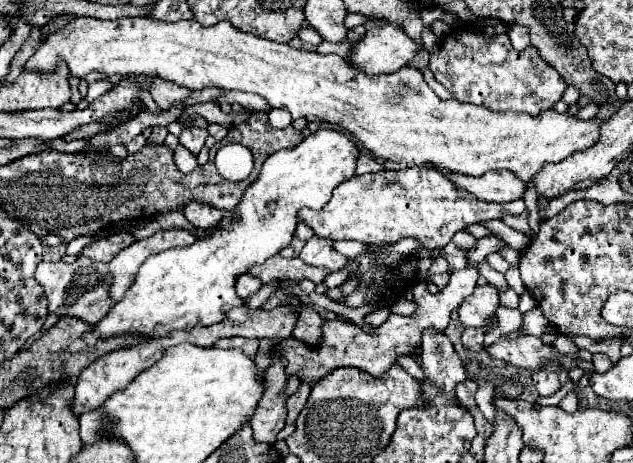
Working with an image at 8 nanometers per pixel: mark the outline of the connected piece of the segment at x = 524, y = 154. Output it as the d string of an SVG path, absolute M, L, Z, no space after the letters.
M74 18L70 24L50 34L44 44L34 52L34 56L24 64L26 70L40 74L52 74L58 68L58 62L64 62L70 70L70 76L84 78L90 72L102 72L106 76L130 76L130 74L148 74L174 84L186 86L190 90L200 88L222 88L222 90L240 90L260 94L272 108L284 108L292 118L316 116L320 120L340 124L352 132L366 150L376 158L386 160L404 160L410 168L432 164L446 168L450 172L482 176L488 170L504 168L514 172L520 180L528 182L546 162L560 162L576 150L584 150L598 140L598 124L594 120L578 120L576 116L558 114L546 110L538 116L512 114L512 112L492 112L482 106L462 104L458 100L440 100L434 90L424 82L422 72L404 66L394 74L376 74L368 76L364 70L352 66L348 58L336 54L318 54L314 50L294 48L290 44L278 44L264 40L254 34L240 32L228 22L218 22L214 26L200 26L196 20L180 22L160 22L152 18L118 18L118 20L98 20L98 18Z

